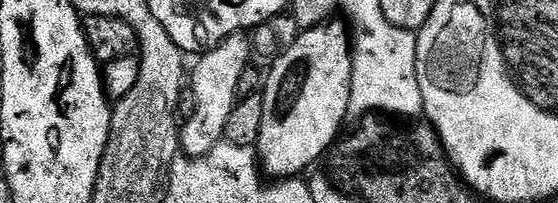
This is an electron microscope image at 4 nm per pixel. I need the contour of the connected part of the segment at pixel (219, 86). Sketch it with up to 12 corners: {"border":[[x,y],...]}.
{"border":[[243,32],[190,69],[192,114],[179,126],[185,157],[224,141],[253,60]]}

